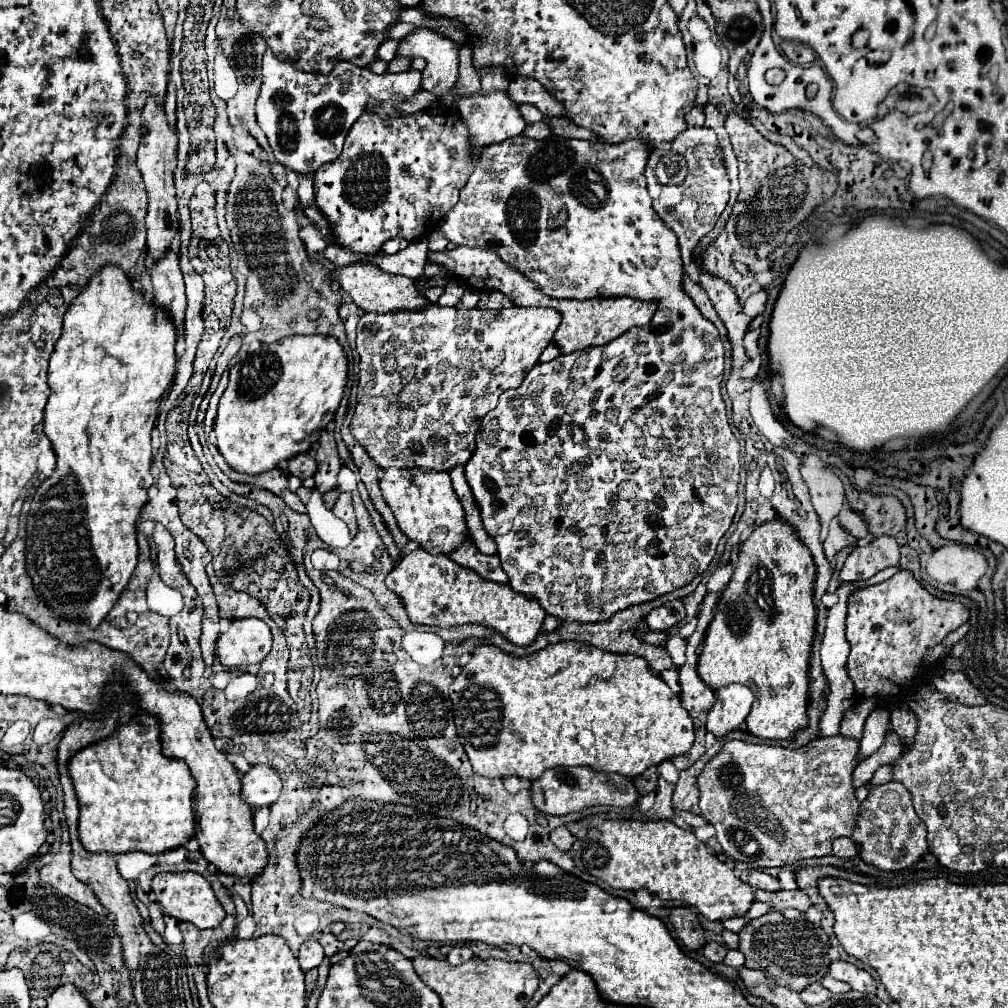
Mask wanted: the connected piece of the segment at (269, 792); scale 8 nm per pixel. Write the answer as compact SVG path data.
M257 764L243 776L241 798L251 808L271 806L273 802L277 802L279 794L281 794L281 780L273 768Z

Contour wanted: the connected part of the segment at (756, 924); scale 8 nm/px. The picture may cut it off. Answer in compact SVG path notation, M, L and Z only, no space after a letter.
M769 912L749 920L739 932L739 950L745 954L745 966L761 970L771 982L777 982L795 992L813 982L819 982L827 974L827 966L831 962L827 956L827 934L805 918L787 920L781 912Z

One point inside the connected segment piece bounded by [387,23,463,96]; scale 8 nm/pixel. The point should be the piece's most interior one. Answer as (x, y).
(442, 54)

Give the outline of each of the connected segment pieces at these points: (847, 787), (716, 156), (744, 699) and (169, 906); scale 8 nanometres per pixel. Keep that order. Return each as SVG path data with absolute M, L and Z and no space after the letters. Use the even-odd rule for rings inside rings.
M841 736L811 740L801 748L725 740L723 748L705 764L697 778L701 816L715 826L715 838L729 858L745 860L755 868L785 866L803 858L825 856L831 852L831 840L849 836L857 822L859 802L851 784L857 750L859 742L849 742ZM749 840L759 842L759 854L753 858L743 854L743 846Z
M687 128L683 134L677 136L677 140L669 142L669 146L661 146L661 150L653 150L653 154L649 156L647 162L647 186L649 186L649 194L653 198L653 206L655 212L661 216L661 220L665 222L665 226L669 230L673 230L679 238L679 248L681 248L681 260L683 266L687 268L693 262L693 250L697 246L697 242L713 230L715 222L719 220L727 200L729 200L729 178L725 174L725 166L723 166L723 154L721 154L721 146L717 142L717 134L713 128ZM669 154L681 154L687 162L687 176L681 184L673 186L673 184L661 184L655 176L655 166L657 162Z
M729 684L715 690L715 704L707 712L707 730L717 738L741 728L753 704L753 692L743 684Z
M161 872L153 878L151 890L167 916L193 922L197 928L215 928L225 918L225 910L215 898L211 884L197 872Z

